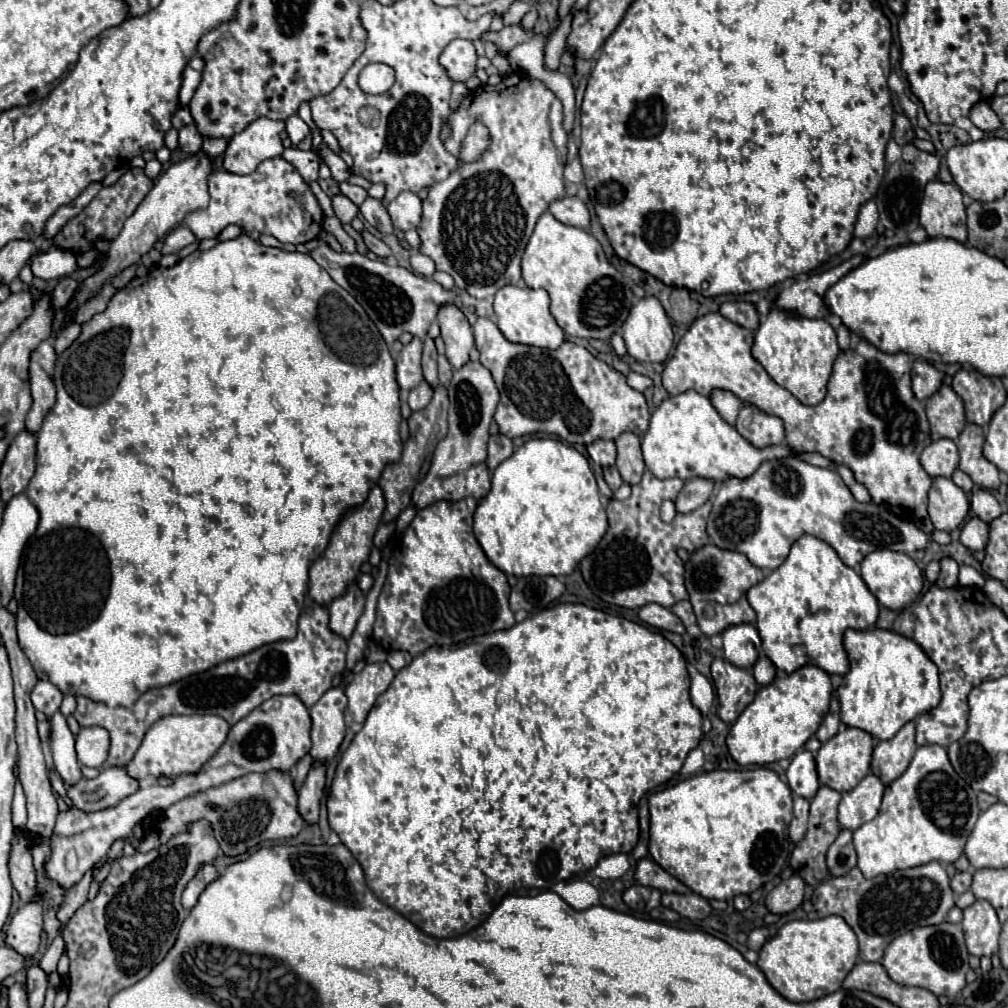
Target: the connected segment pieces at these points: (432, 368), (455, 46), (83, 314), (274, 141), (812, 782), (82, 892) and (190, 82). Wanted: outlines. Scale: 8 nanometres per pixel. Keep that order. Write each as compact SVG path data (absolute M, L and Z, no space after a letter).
M426 336L426 340L424 340L424 354L422 354L422 370L424 370L426 382L430 382L432 388L436 388L440 384L438 382L438 374L436 374L436 358L438 358L438 352L436 352L434 340L430 336Z
M452 40L440 56L440 64L450 72L452 80L466 82L476 72L476 48L472 40Z
M106 283L95 297L87 301L77 310L75 321L82 325L88 322L94 314L103 312L106 309L110 298L112 298L116 291L117 290L111 283Z
M258 118L244 132L232 138L224 152L224 168L232 174L250 174L260 162L282 156L284 146L280 132L284 132L284 120Z
M800 750L790 762L790 768L786 770L786 778L788 778L788 786L796 796L814 798L820 788L814 756L808 750Z
M86 872L86 874L82 876L82 880L80 880L78 884L74 884L74 886L66 892L64 902L60 904L58 914L56 914L56 918L58 918L62 924L66 924L66 922L74 916L74 912L86 902L86 896L88 896L88 888L90 888L90 884L92 884L92 876Z
M194 56L182 76L182 92L180 92L180 104L188 106L188 102L192 100L200 80L202 80L202 70L204 70L204 60L200 56Z

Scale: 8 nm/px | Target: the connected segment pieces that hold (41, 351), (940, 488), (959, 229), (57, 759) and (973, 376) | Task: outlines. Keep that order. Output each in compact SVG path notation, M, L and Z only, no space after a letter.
M44 340L30 358L30 388L34 398L34 404L26 418L26 430L30 432L40 430L46 412L56 402L56 388L52 382L54 362L56 362L56 352L52 348L52 342Z
M934 478L930 488L928 514L936 530L952 532L968 516L970 502L962 488L958 488L950 478Z
M940 178L928 182L920 206L920 224L928 236L946 236L958 242L966 242L966 206L962 202L962 190L954 182L942 182Z
M56 712L50 720L52 720L50 752L52 752L54 768L66 786L74 786L82 780L80 764L78 764L76 752L74 752L74 736L72 736L62 712Z
M958 370L954 374L952 388L964 400L966 418L972 424L988 424L992 414L1004 404L1006 390L1000 378L982 376L976 370Z

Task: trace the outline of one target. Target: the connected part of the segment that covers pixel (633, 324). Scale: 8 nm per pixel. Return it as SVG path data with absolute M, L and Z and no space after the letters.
M654 296L640 298L622 324L622 338L632 358L640 362L664 362L674 346L670 318Z

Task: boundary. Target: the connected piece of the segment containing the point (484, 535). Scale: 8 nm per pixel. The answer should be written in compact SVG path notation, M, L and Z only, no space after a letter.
M532 438L492 474L490 492L474 512L474 536L488 560L514 576L564 576L588 556L608 522L588 460L554 438Z

